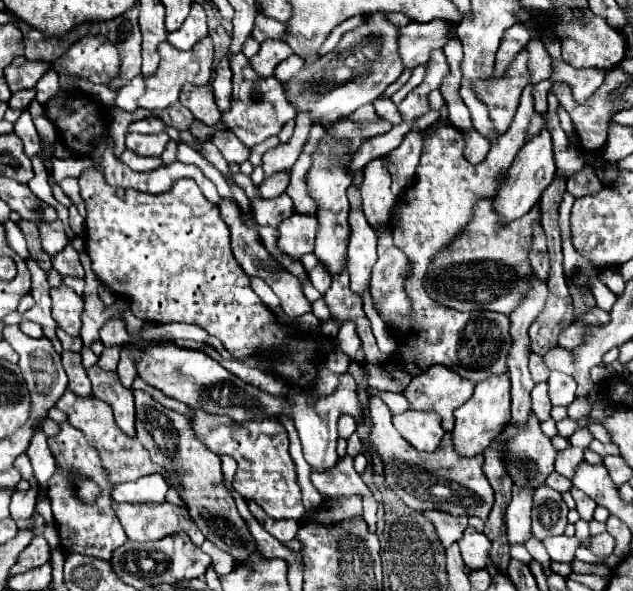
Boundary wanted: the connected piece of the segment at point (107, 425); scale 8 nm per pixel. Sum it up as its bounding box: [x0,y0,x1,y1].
[54,390,174,486]

